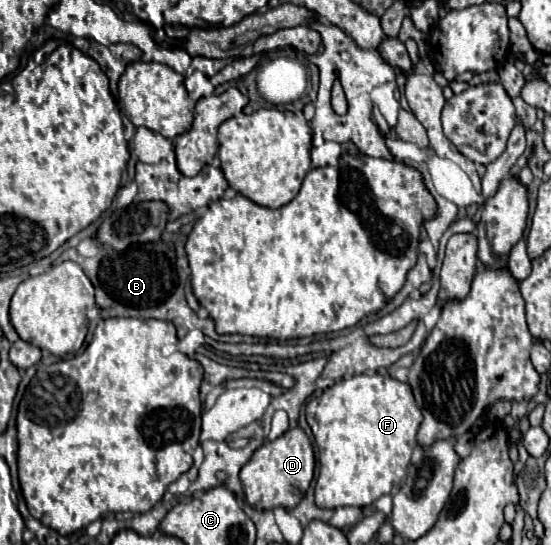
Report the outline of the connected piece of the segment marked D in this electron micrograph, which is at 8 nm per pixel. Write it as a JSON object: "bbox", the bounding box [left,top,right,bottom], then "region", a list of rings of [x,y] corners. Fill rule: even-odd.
{"bbox":[239,427,315,511],"region":[[[293,427],[293,429],[285,431],[281,437],[277,437],[275,441],[263,443],[253,453],[253,459],[249,459],[249,463],[245,463],[245,467],[241,467],[239,479],[243,483],[245,499],[251,507],[261,509],[261,511],[273,509],[273,507],[293,509],[301,501],[303,493],[309,489],[314,469],[315,455],[311,441],[301,427]]]}

